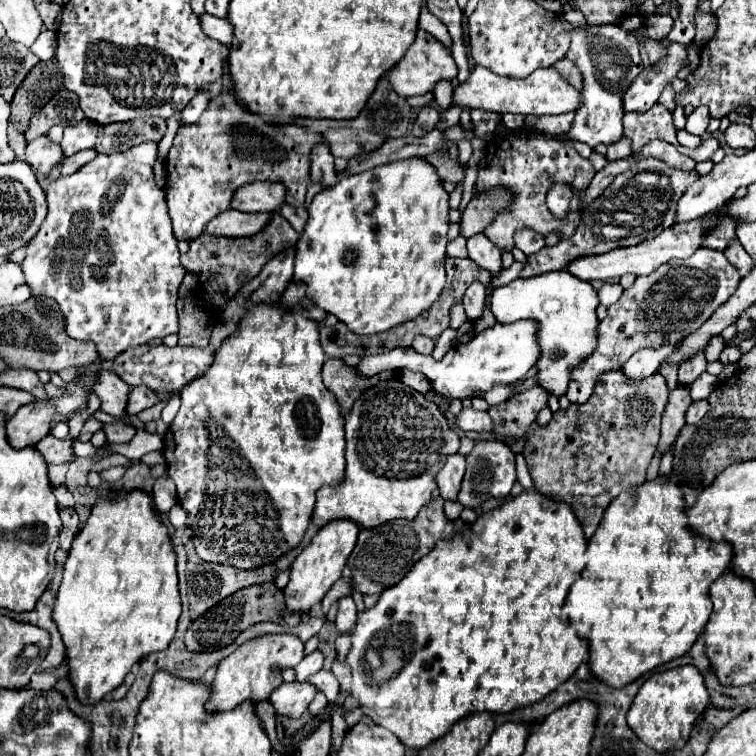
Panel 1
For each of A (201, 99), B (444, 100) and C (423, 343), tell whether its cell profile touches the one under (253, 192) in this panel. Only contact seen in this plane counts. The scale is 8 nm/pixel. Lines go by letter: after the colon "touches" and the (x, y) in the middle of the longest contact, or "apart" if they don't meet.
A: apart
B: apart
C: apart

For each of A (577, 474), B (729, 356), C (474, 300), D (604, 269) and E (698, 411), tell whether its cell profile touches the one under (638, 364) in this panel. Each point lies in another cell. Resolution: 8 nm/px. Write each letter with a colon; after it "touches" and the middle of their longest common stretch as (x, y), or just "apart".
A: touches (634, 380)
B: apart
C: apart
D: apart
E: apart

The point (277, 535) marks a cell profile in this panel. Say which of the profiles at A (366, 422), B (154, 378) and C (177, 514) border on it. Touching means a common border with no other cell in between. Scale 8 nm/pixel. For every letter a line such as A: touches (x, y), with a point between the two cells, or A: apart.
A: touches (344, 470)
B: touches (203, 373)
C: touches (185, 512)

